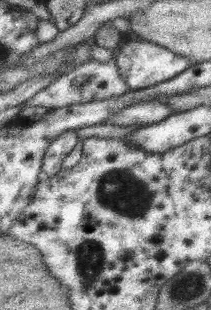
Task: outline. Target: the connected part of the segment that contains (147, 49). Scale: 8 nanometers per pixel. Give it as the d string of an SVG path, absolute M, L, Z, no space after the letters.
M132 40L117 48L112 59L120 78L130 90L143 89L170 80L188 68L187 58L146 40Z

